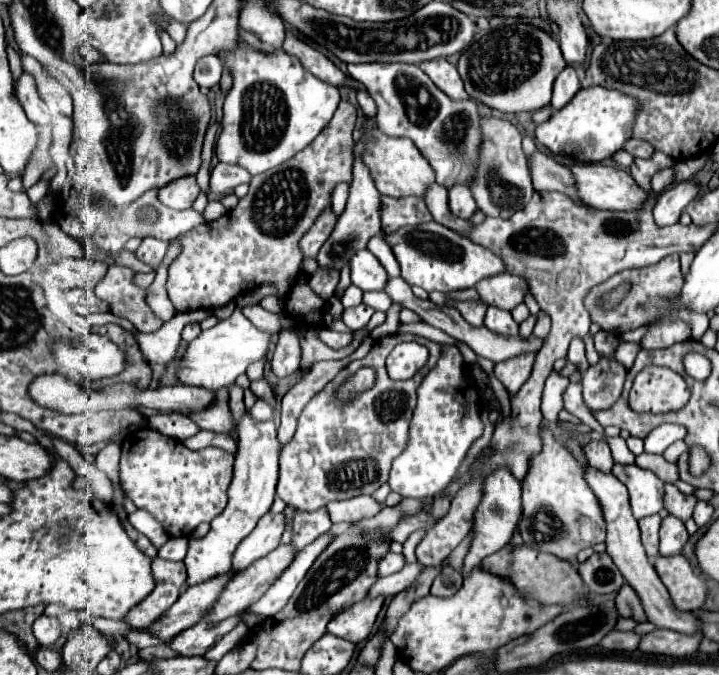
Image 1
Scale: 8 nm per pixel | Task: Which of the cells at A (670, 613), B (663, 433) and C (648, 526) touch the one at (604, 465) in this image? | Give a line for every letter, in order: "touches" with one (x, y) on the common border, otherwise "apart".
A: touches (598, 469)
B: apart
C: apart

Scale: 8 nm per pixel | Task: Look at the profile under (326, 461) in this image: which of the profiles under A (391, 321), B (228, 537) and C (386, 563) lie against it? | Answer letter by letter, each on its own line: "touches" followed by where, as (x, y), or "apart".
A: touches (385, 335)
B: touches (279, 470)
C: apart

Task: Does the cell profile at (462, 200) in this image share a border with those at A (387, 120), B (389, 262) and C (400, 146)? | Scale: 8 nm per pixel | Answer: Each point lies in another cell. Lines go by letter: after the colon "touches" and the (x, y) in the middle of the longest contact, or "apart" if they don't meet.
A: touches (459, 182)
B: apart
C: apart

